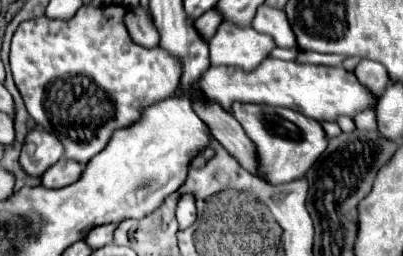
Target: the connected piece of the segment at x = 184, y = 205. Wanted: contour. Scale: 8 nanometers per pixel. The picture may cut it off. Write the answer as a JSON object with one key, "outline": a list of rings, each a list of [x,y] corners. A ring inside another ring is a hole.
{"outline":[[[183,194],[177,204],[177,222],[179,228],[189,228],[197,220],[197,208],[195,208],[195,198],[191,194]]]}

